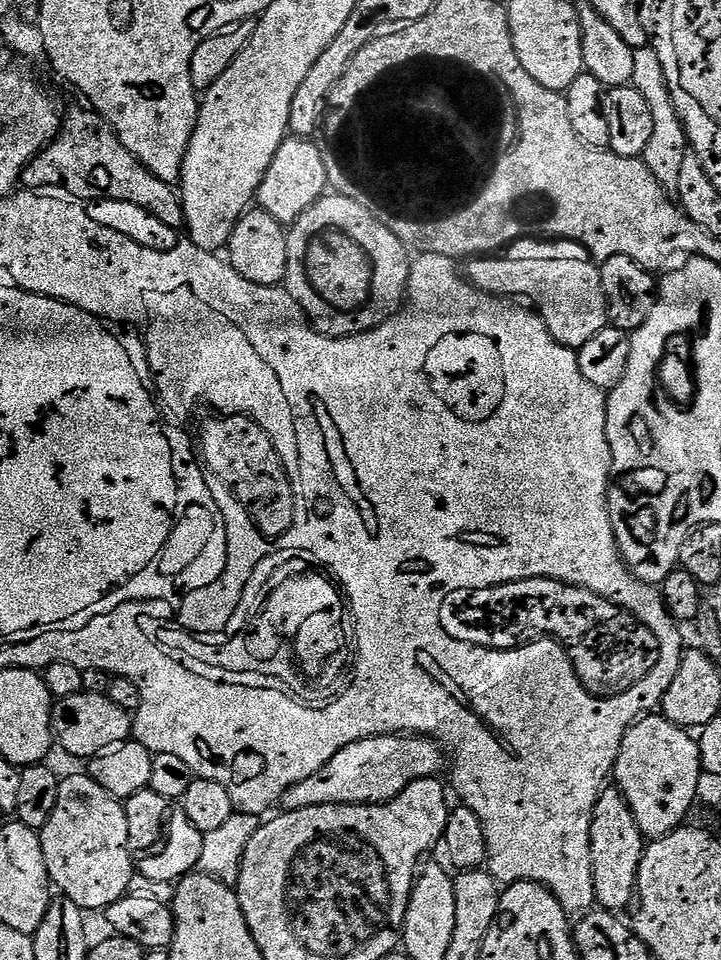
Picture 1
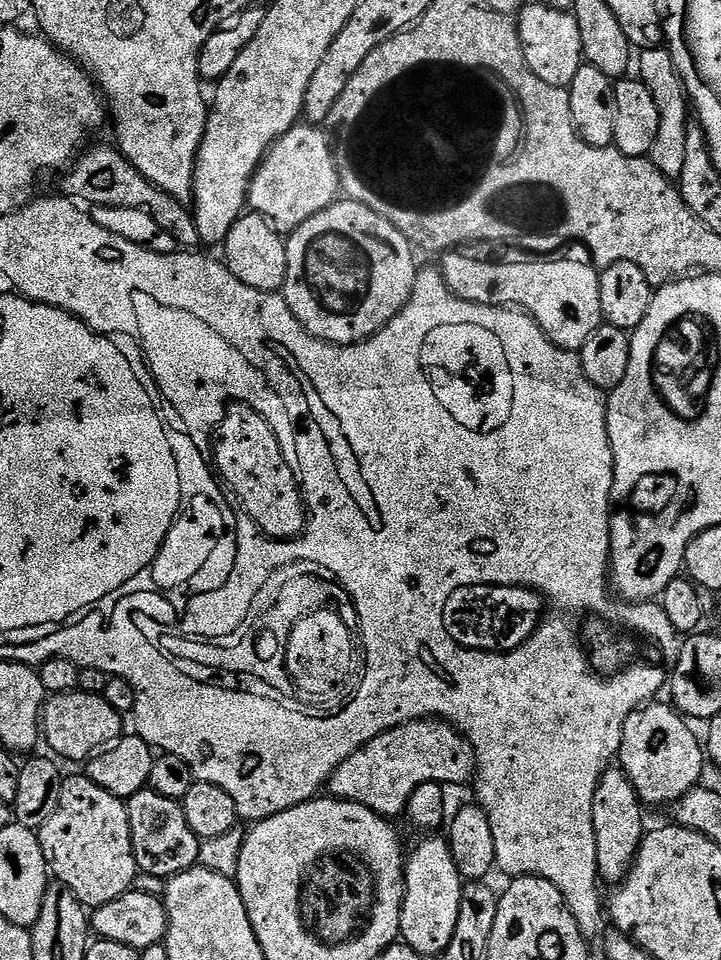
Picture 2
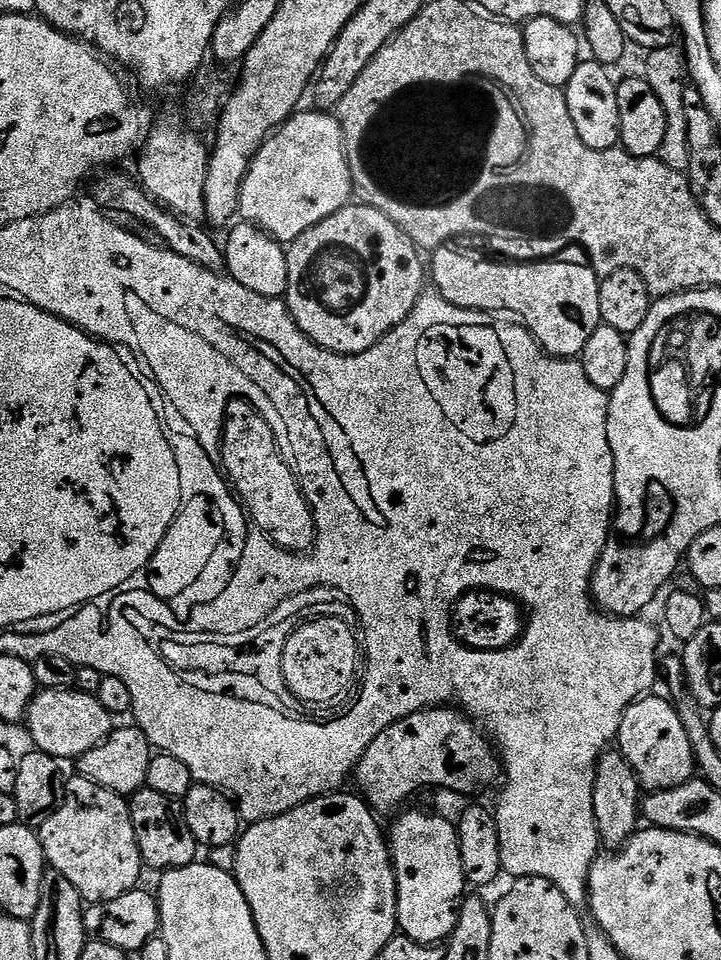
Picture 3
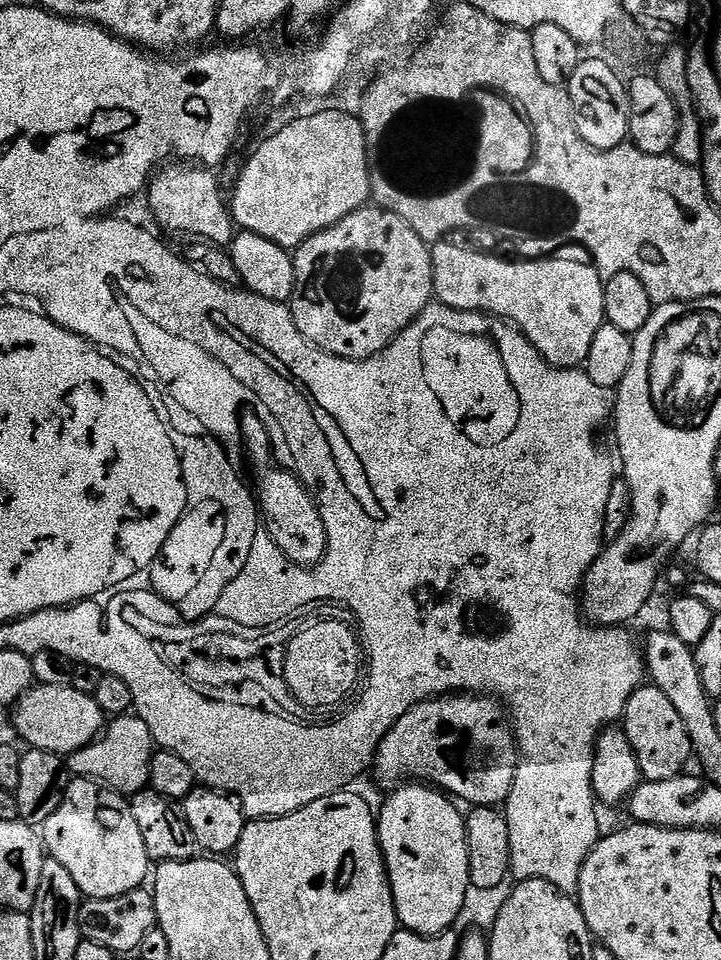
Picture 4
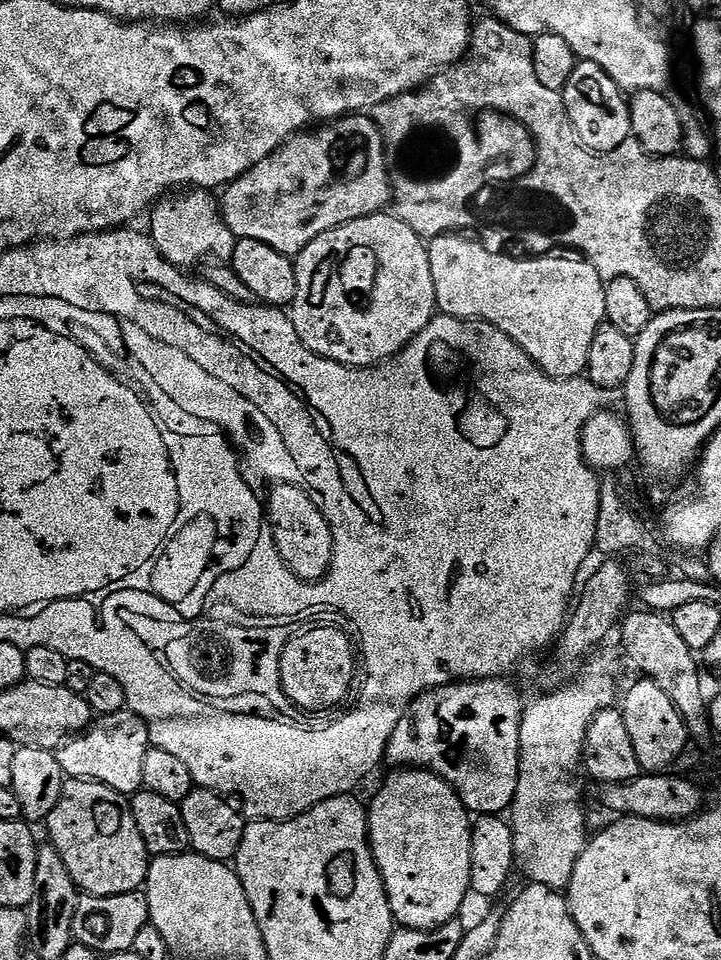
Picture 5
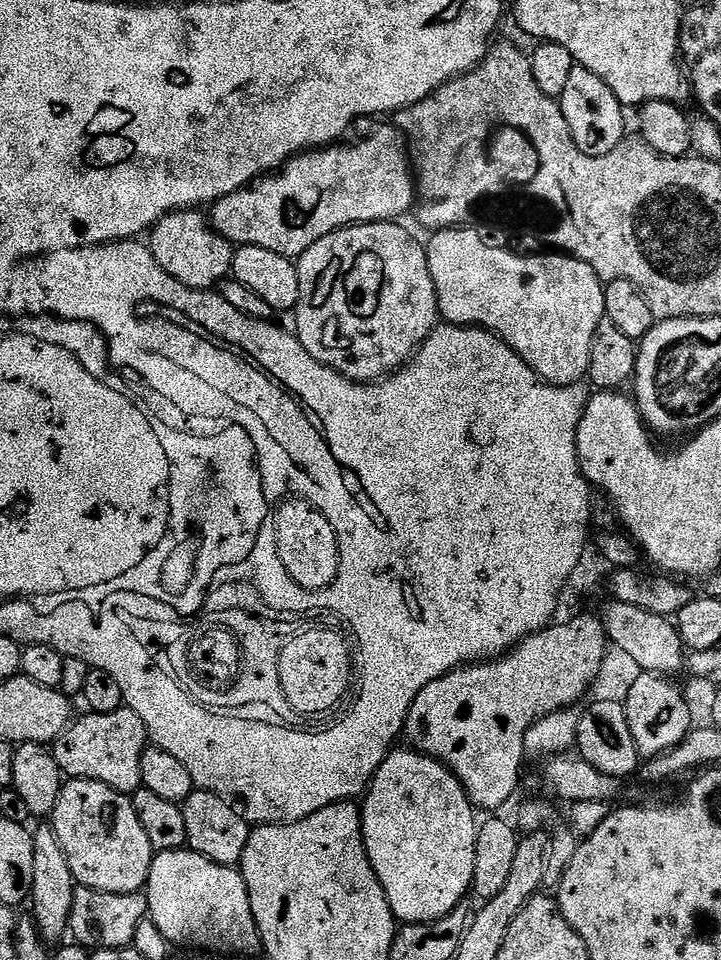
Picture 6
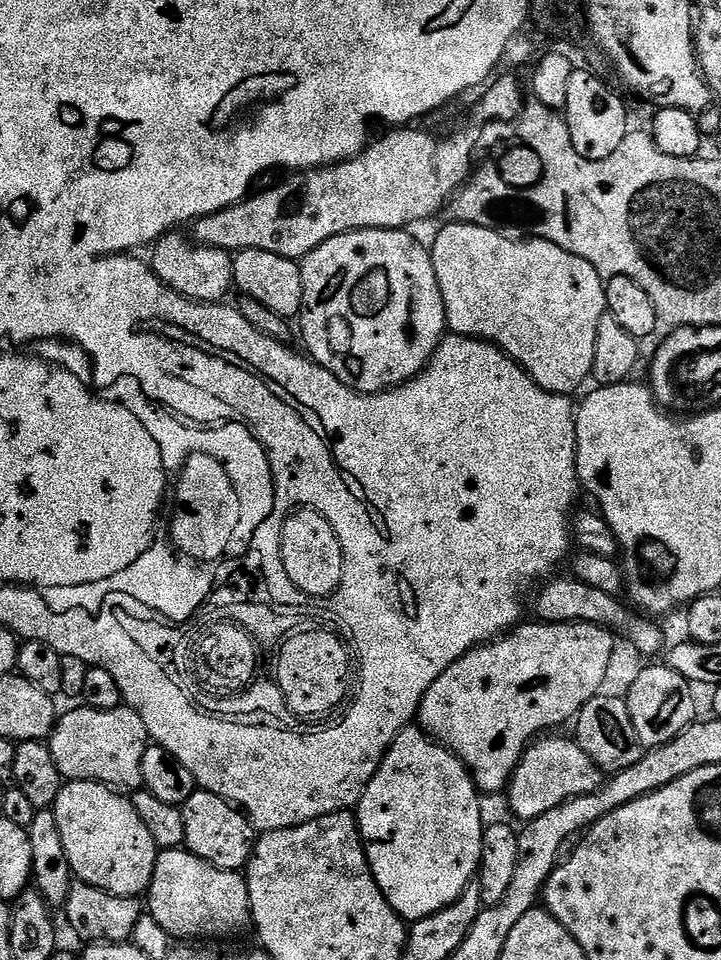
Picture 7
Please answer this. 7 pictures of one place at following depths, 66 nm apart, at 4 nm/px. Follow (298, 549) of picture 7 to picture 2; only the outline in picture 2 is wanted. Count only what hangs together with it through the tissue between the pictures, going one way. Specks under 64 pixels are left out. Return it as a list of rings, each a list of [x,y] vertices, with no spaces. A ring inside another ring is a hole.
[[[255,423],[219,424],[214,433],[210,456],[219,479],[230,492],[232,487],[231,495],[260,531],[271,540],[293,540],[303,534],[308,522],[300,483],[296,480],[290,462],[286,462],[286,454],[282,454],[282,446],[274,430],[269,424]]]

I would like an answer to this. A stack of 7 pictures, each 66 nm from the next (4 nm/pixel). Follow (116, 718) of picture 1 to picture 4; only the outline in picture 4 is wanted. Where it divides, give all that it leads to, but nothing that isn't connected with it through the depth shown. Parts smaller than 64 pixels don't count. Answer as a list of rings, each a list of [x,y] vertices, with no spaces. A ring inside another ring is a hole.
[[[36,684],[16,701],[11,712],[12,724],[29,749],[37,748],[65,758],[82,750],[82,746],[96,739],[106,727],[106,717],[96,697],[82,694],[82,690],[74,690],[71,686]]]

